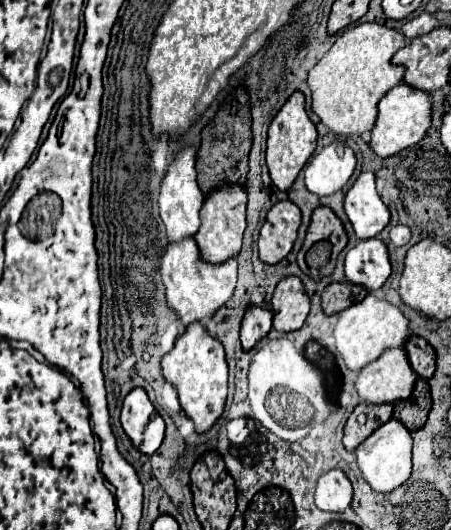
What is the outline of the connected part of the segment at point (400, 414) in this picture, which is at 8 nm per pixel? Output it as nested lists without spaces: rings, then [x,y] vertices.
[[[419,378],[409,400],[399,400],[393,404],[393,418],[399,420],[407,430],[417,430],[427,422],[427,412],[431,410],[431,394],[427,380]]]

